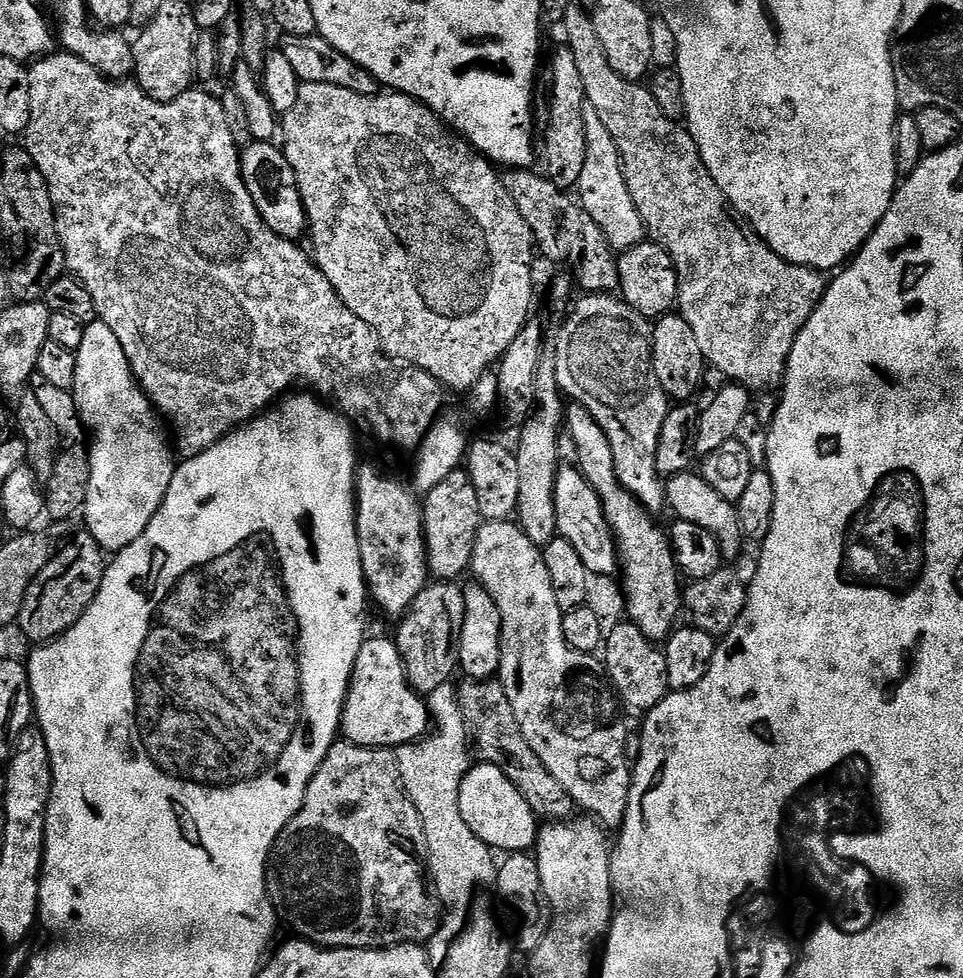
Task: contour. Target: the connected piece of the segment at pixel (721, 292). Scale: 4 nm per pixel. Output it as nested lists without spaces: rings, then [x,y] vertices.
[[[574,2],[566,10],[562,27],[568,35],[566,46],[574,54],[574,62],[582,78],[587,107],[598,110],[602,126],[606,126],[606,130],[610,130],[610,138],[614,138],[630,198],[634,198],[634,206],[638,206],[647,235],[661,244],[674,262],[680,291],[678,312],[686,322],[690,322],[690,330],[694,330],[694,338],[698,338],[698,349],[703,359],[709,365],[712,363],[722,375],[728,376],[724,378],[733,384],[741,384],[743,388],[772,388],[775,384],[777,387],[788,369],[790,350],[796,336],[822,302],[829,286],[825,273],[786,262],[774,254],[772,247],[751,227],[741,223],[714,178],[710,178],[710,170],[706,170],[687,127],[662,114],[658,102],[654,102],[651,87],[635,80],[624,80],[622,74],[610,66],[606,50],[602,50],[598,30],[594,30],[589,9],[579,8],[579,3]]]

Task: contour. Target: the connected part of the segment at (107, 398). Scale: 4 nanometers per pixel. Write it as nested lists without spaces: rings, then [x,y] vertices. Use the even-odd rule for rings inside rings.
[[[101,320],[89,321],[84,327],[82,343],[75,354],[76,369],[71,394],[76,400],[79,423],[83,427],[85,424],[92,431],[90,486],[86,490],[86,502],[82,509],[83,527],[97,540],[105,553],[115,554],[130,546],[130,542],[137,540],[146,526],[150,526],[154,514],[158,514],[166,498],[166,490],[170,490],[178,460],[172,457],[173,445],[166,432],[164,437],[158,413],[147,394],[140,389],[126,358],[126,350],[122,350],[117,335]]]

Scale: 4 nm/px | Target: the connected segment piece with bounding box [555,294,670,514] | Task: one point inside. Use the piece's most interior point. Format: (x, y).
(604, 363)

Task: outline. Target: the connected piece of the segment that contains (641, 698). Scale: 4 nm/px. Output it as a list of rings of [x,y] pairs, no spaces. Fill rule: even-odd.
[[[624,620],[622,624],[609,629],[605,637],[602,657],[612,681],[611,685],[617,701],[632,716],[642,718],[650,710],[665,699],[670,689],[666,678],[666,660],[663,649],[652,640],[646,638],[636,624]]]

